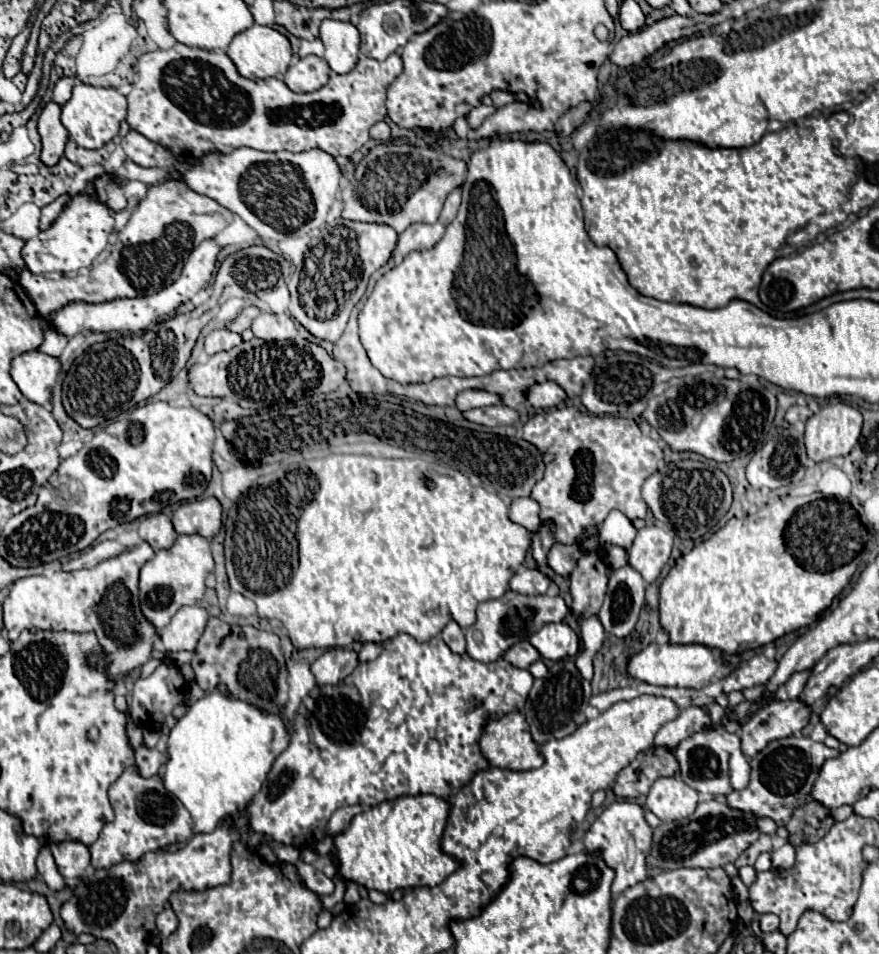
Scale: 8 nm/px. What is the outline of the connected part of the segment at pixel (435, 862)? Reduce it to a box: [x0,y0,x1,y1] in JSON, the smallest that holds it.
[330,795,458,893]

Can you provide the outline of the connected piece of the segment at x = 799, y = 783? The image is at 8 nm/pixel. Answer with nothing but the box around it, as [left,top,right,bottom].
[726,735,838,827]

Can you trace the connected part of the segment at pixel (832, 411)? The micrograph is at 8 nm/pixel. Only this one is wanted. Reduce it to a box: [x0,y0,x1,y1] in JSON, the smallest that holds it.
[804,403,862,461]

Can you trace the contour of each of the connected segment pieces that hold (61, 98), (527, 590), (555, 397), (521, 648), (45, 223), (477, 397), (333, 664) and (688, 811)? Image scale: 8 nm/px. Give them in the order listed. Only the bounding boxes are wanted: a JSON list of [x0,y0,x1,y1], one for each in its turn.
[[54,77,78,105],[509,568,551,595],[528,381,567,409],[502,641,540,669],[40,193,74,231],[456,391,500,411],[312,649,358,685],[644,777,698,823]]

